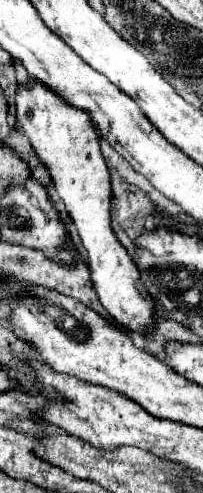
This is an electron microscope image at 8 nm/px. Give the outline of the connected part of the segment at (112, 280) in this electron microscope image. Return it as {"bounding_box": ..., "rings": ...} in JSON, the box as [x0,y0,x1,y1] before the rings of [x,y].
{"bounding_box":[16,83,154,333],"rings":[[[40,83],[20,87],[16,95],[16,119],[20,131],[28,137],[38,159],[48,167],[54,191],[78,229],[84,249],[88,251],[90,279],[104,309],[132,331],[146,333],[154,321],[154,303],[144,285],[132,257],[120,245],[110,227],[110,173],[100,153],[100,135],[92,131],[92,123],[74,107],[60,103],[56,95],[48,95]]]}

